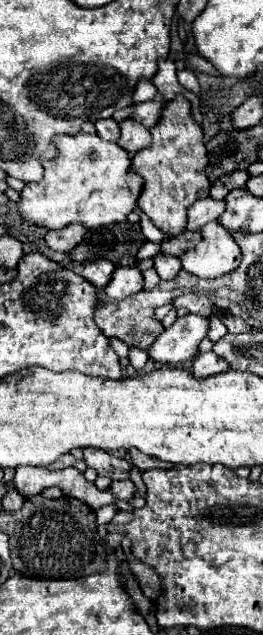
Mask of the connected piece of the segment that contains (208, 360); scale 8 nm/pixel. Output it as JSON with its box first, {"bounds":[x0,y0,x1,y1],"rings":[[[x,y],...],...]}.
{"bounds":[194,352,230,378],"rings":[[[206,352],[206,354],[198,354],[194,360],[194,376],[198,378],[206,378],[212,374],[220,374],[220,372],[228,372],[230,364],[218,356],[214,356],[214,352]]]}

